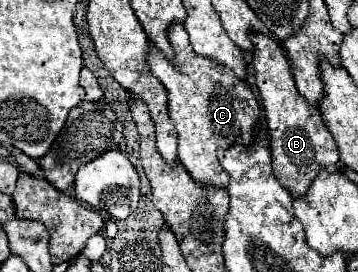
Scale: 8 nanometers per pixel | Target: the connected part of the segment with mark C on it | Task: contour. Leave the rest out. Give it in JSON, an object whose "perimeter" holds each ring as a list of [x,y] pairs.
{"perimeter":[[[171,25],[167,35],[177,53],[179,67],[169,63],[153,43],[149,51],[149,65],[153,75],[167,87],[169,115],[179,135],[179,161],[195,183],[225,189],[229,175],[223,171],[217,159],[217,149],[229,149],[237,137],[245,147],[253,145],[259,133],[261,109],[247,83],[239,81],[229,69],[217,65],[215,61],[193,53],[183,25]]]}

